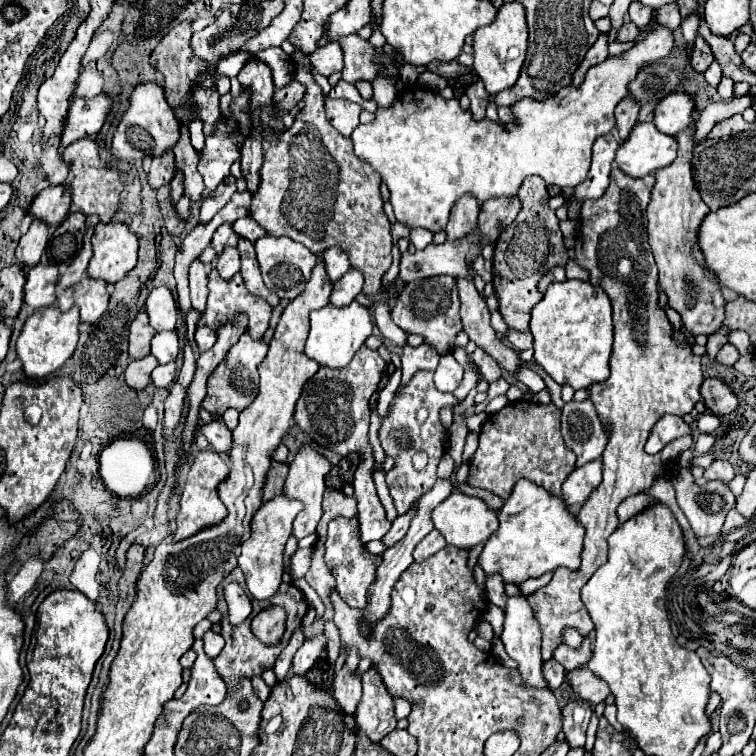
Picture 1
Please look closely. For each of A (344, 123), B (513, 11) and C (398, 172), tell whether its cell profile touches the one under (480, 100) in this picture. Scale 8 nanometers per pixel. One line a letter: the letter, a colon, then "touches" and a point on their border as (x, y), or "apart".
A: apart
B: touches (485, 88)
C: touches (473, 116)

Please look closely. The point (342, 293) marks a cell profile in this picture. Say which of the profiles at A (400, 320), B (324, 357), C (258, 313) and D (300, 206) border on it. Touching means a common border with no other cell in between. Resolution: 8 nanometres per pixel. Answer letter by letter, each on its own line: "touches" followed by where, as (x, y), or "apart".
A: apart
B: touches (340, 307)
C: apart
D: touches (362, 274)

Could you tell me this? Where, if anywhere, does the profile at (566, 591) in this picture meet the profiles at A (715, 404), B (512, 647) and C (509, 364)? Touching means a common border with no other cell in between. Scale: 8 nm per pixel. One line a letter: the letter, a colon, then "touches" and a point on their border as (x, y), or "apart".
A: touches (700, 389)
B: touches (538, 626)
C: apart

